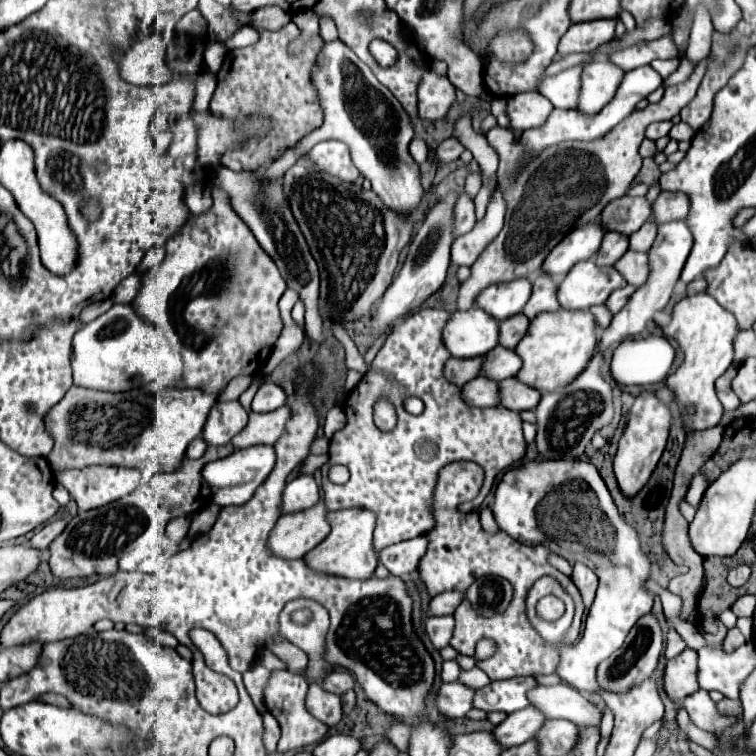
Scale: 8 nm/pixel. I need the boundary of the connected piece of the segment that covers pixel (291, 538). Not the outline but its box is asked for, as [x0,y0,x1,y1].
[266,501,330,559]

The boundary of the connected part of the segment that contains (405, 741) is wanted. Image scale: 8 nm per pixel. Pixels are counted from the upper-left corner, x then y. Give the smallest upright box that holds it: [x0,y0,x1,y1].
[386,723,410,753]

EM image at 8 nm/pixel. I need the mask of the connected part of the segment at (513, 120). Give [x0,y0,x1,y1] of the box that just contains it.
[508,91,554,133]

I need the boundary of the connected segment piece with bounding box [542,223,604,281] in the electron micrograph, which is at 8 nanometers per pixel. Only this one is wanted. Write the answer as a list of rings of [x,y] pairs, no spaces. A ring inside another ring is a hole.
[[[590,223],[586,229],[574,229],[570,235],[566,235],[566,239],[562,239],[562,243],[554,247],[554,251],[550,251],[542,263],[542,271],[560,281],[576,263],[596,255],[602,237],[604,229],[600,223]]]

